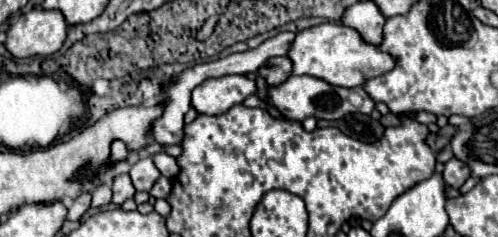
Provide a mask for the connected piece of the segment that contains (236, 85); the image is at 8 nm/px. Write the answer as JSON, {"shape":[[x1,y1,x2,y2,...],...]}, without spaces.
{"shape":[[246,75,208,79,192,91,192,107,202,115,224,115,252,93,256,93,256,81]]}

